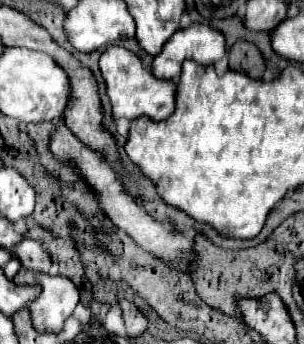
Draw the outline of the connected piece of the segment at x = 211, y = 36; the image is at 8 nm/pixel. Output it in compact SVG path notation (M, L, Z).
M190 25L176 31L152 61L152 75L178 81L182 63L192 59L200 65L214 65L226 55L224 35L208 25Z

